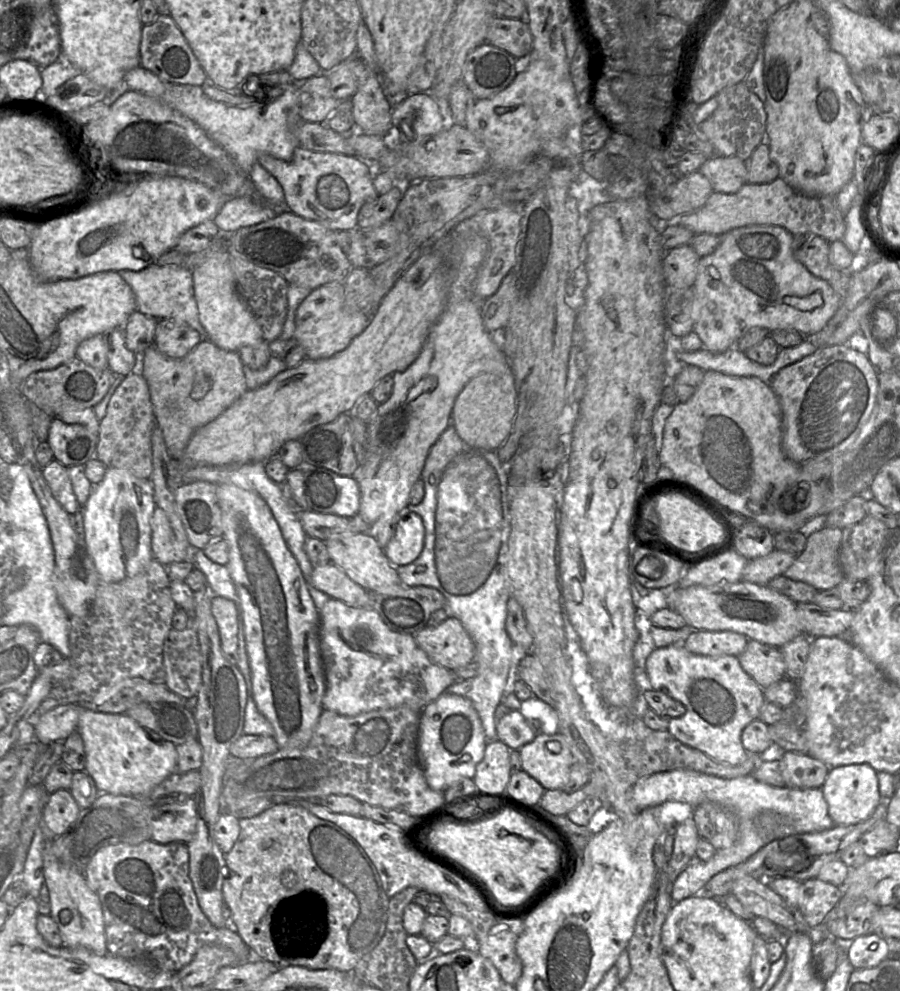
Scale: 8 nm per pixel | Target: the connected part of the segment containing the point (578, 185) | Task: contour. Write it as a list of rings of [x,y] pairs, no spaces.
[[[582,170],[570,185],[568,196],[577,200],[580,234],[585,237],[589,229],[589,211],[610,200],[608,182],[598,181]]]

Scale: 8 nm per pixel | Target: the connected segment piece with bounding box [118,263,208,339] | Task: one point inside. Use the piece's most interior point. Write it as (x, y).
(166, 291)

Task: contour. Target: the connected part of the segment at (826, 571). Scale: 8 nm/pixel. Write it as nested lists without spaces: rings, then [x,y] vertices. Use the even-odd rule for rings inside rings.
[[[823,527],[811,533],[801,554],[783,576],[807,583],[818,591],[837,587],[844,578],[839,562],[842,530]]]

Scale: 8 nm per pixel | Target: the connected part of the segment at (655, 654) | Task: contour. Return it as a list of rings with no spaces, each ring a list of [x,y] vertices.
[[[673,644],[666,647],[656,648],[648,657],[646,661],[645,670],[651,683],[652,690],[665,692],[668,696],[680,702],[685,707],[684,715],[678,718],[669,719],[668,731],[674,738],[676,738],[682,744],[694,748],[696,750],[699,750],[704,754],[706,754],[707,756],[709,756],[710,758],[721,763],[727,763],[735,766],[742,764],[749,759],[750,754],[744,749],[742,745],[741,740],[742,732],[748,724],[750,724],[753,720],[758,719],[760,717],[760,712],[763,705],[766,703],[766,699],[764,697],[763,689],[749,674],[747,674],[743,670],[738,657],[728,655],[724,656],[697,655],[686,650],[683,644]]]

